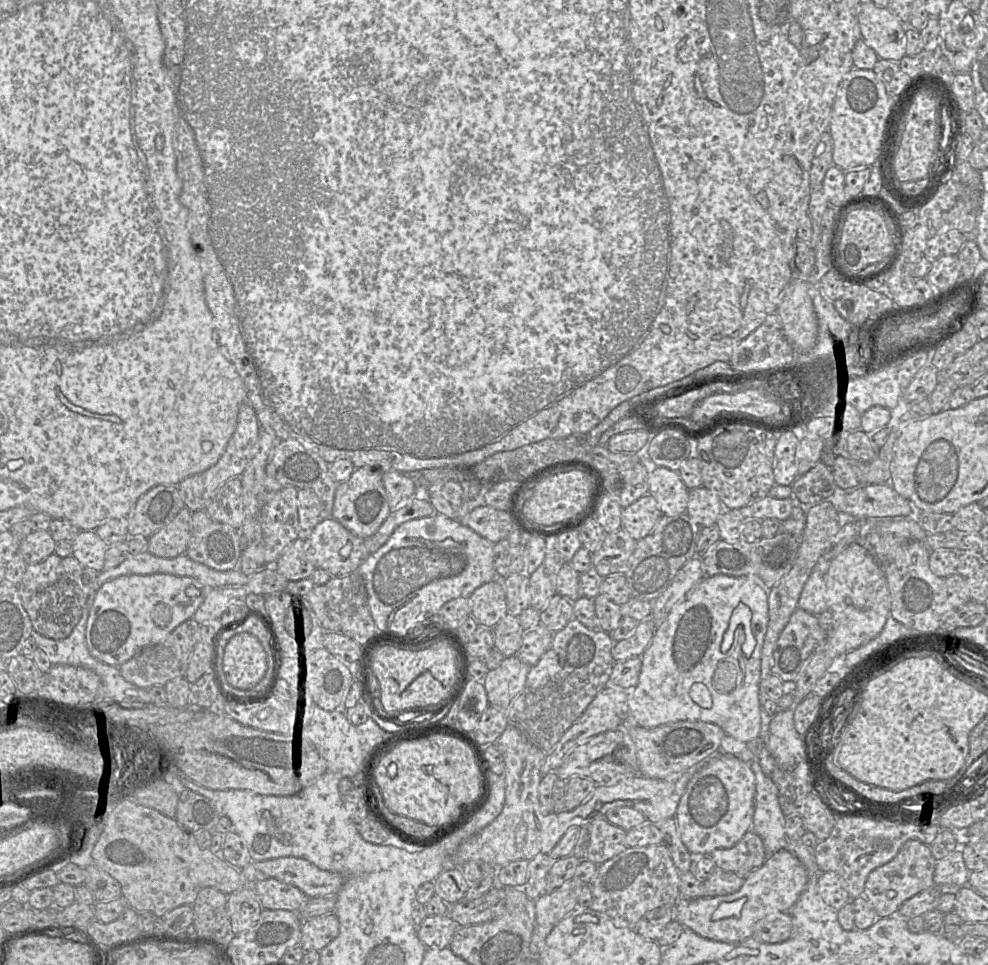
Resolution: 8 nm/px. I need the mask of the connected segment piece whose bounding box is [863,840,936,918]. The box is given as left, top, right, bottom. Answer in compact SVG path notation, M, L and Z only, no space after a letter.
M909 840L888 863L873 870L865 883L863 897L871 904L879 918L895 915L909 898L932 887L936 860L930 847L918 840Z

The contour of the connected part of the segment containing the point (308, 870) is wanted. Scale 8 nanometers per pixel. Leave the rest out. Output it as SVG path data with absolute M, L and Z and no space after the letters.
M291 856L251 861L241 871L248 885L274 878L299 888L309 898L336 895L344 884L340 874L322 870L306 859Z

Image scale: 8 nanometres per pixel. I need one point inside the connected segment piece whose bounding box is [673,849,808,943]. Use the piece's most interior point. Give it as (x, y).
(775, 887)

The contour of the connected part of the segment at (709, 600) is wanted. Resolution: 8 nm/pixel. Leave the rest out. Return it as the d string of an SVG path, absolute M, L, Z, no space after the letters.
M715 575L715 576L704 576L704 577L703 577L703 578L702 578L702 579L701 579L701 580L700 580L700 581L699 581L699 582L698 582L698 583L697 583L697 584L696 584L696 585L695 585L695 586L694 586L694 588L693 588L693 589L692 589L692 590L691 590L691 591L690 591L690 592L689 592L689 593L688 593L688 594L687 594L687 595L686 595L686 596L685 596L685 598L683 598L683 599L682 599L682 600L681 600L681 601L680 601L680 602L679 602L679 603L678 603L678 604L677 604L677 605L676 605L676 606L675 606L675 607L674 607L674 608L673 608L673 609L672 609L672 610L671 610L671 611L670 611L670 612L669 612L669 614L668 614L668 615L667 615L667 616L666 616L666 617L665 617L665 618L664 618L664 620L663 620L663 621L662 621L662 622L659 622L659 623L657 623L657 627L656 627L656 629L655 629L655 632L654 632L654 634L653 634L653 637L652 637L652 640L651 640L651 642L650 642L650 644L649 644L649 646L648 646L648 647L647 647L647 648L646 648L646 650L645 650L645 651L644 651L644 653L643 653L643 654L642 654L642 655L641 655L641 660L642 660L642 666L641 666L641 671L640 671L640 674L639 674L639 680L638 680L638 683L637 683L637 685L636 685L636 686L635 686L635 687L634 687L634 688L633 688L633 689L631 689L631 690L627 690L627 691L629 691L629 695L628 695L628 707L629 707L629 720L630 720L630 721L631 721L631 722L633 722L633 723L634 723L634 724L636 724L636 725L638 725L638 726L641 726L641 727L644 727L644 728L654 728L654 727L659 727L659 726L662 726L662 725L666 725L666 724L670 724L670 723L674 723L674 722L677 722L677 721L702 721L702 722L709 722L709 723L713 723L713 724L715 724L715 725L717 725L717 726L719 726L719 727L720 727L720 728L721 728L721 729L722 729L722 730L723 730L723 731L724 731L724 733L725 733L725 734L726 734L726 735L727 735L727 736L730 736L730 737L733 737L733 738L735 738L735 739L737 739L737 740L739 740L739 741L741 741L741 742L744 742L744 743L758 743L758 741L759 741L759 740L762 740L762 738L763 738L763 737L764 737L764 743L765 743L765 737L766 737L766 736L767 736L767 719L765 719L765 717L764 717L764 710L763 710L763 709L762 709L762 708L761 708L761 705L760 705L760 701L759 701L759 688L760 688L760 674L761 674L761 653L762 653L762 647L763 647L763 644L764 644L764 640L765 640L765 635L766 635L766 632L767 632L767 628L768 628L768 622L769 622L769 609L768 609L768 590L767 590L767 589L766 589L766 588L765 588L765 587L764 587L764 586L763 586L763 585L762 585L762 582L761 582L761 580L760 580L760 578L759 578L759 577L757 577L757 576L743 576L743 577L733 577L733 576L728 576L728 575Z

